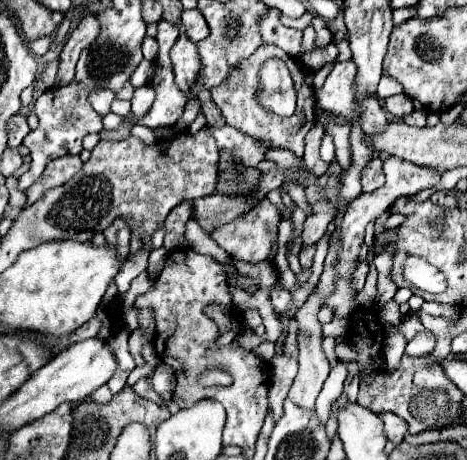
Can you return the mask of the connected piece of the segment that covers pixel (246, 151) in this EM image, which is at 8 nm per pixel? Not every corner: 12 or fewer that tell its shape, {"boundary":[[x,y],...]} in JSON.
{"boundary":[[229,125],[207,127],[219,149],[229,149],[235,161],[255,167],[271,143],[257,143]]}

